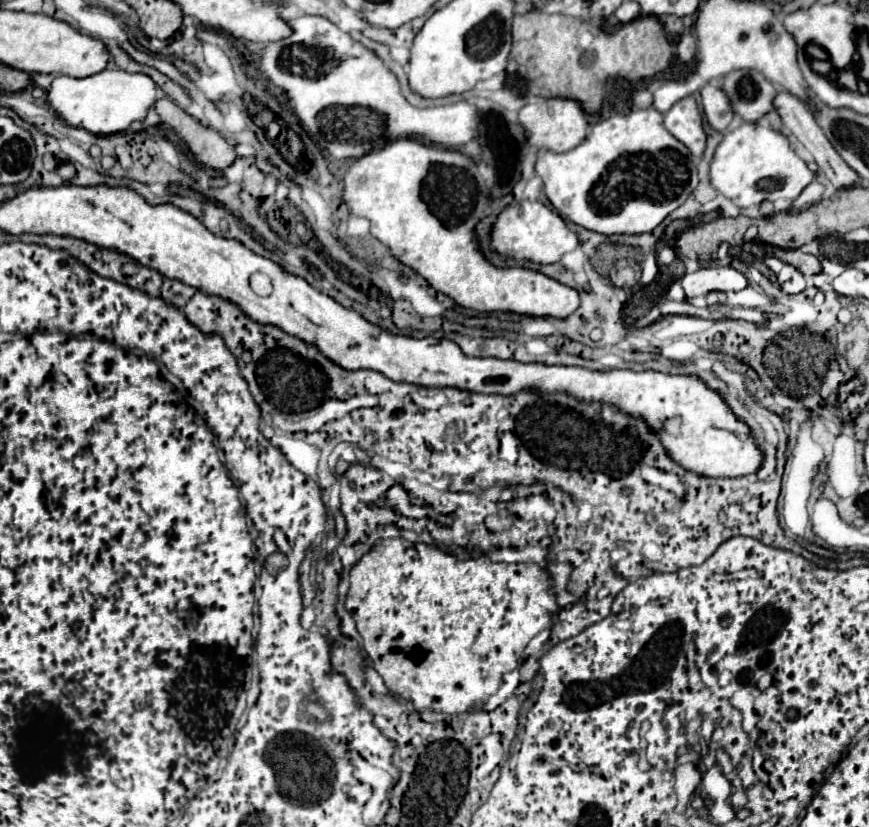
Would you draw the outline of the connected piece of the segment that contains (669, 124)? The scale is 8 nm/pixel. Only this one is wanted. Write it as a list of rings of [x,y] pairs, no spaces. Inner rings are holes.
[[[692,96],[682,98],[664,114],[664,126],[672,136],[676,136],[684,146],[688,146],[688,150],[696,158],[702,158],[706,148],[706,132]]]

